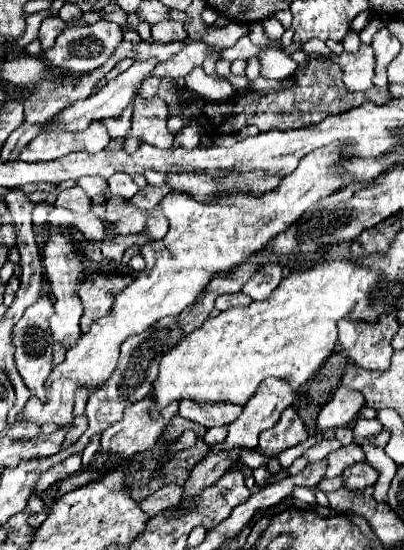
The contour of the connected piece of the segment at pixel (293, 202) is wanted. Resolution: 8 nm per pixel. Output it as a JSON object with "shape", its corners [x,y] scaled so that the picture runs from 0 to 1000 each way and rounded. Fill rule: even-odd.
{"shape":[[[842,260],[762,278],[733,311],[703,322],[693,336],[663,351],[653,369],[624,384],[505,373],[455,351],[416,351],[396,373],[401,387],[421,402],[421,420],[401,438],[366,442],[347,453],[366,489],[347,493],[337,507],[287,536],[277,565],[228,587],[223,602],[203,605],[193,624],[163,638],[163,653],[129,671],[114,696],[119,729],[99,733],[89,722],[74,722],[59,747],[45,755],[45,765],[89,769],[99,776],[114,769],[134,769],[139,776],[178,769],[188,707],[208,704],[218,711],[243,711],[262,696],[267,682],[277,682],[287,667],[297,627],[312,613],[351,605],[396,576],[450,569],[450,562],[475,555],[530,504],[574,504],[619,464],[644,456],[683,427],[703,424],[762,376],[851,340],[851,329],[822,315],[822,304],[837,293]]]}

